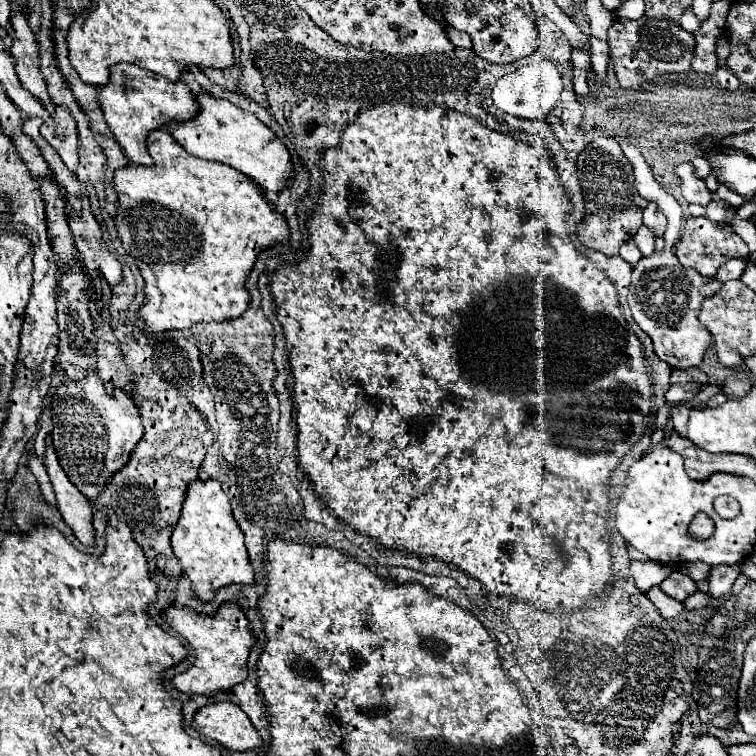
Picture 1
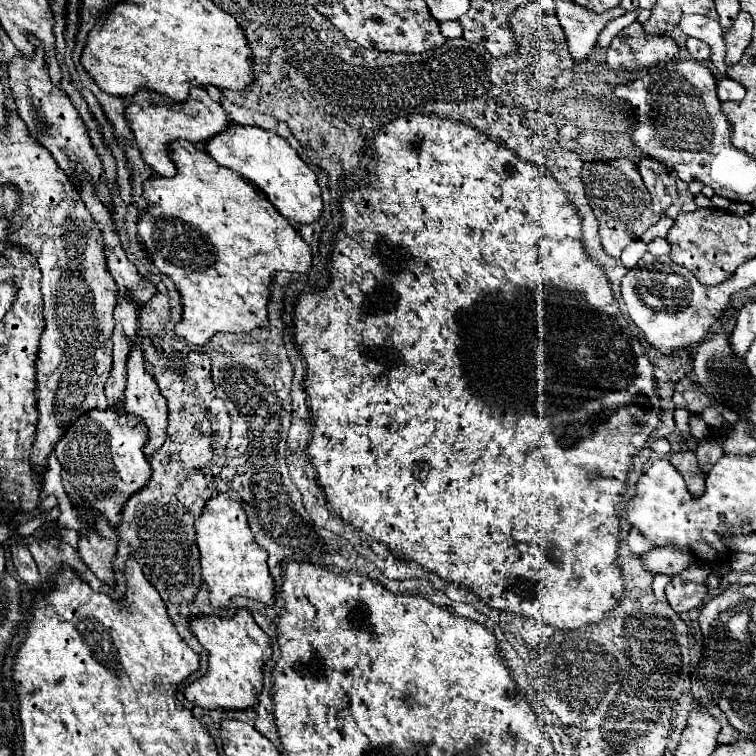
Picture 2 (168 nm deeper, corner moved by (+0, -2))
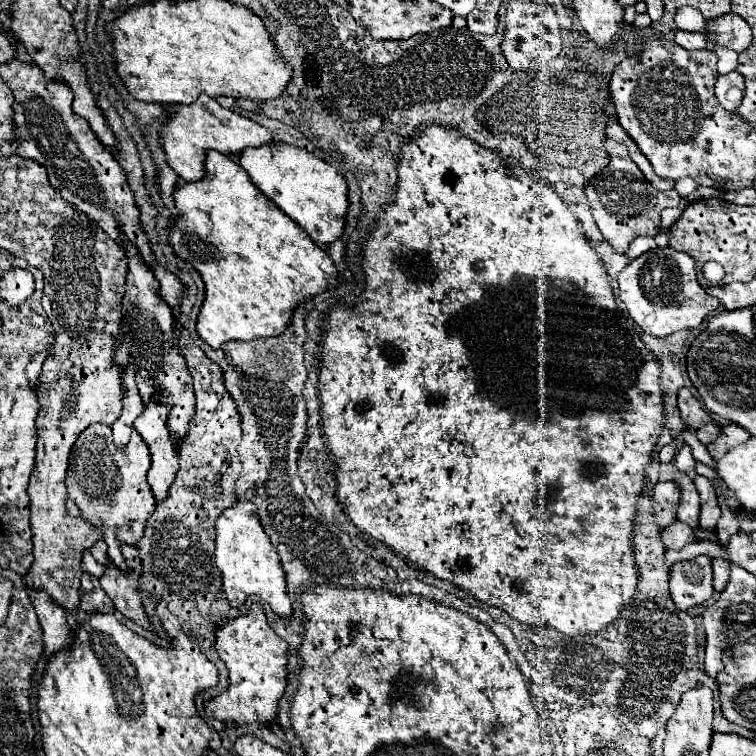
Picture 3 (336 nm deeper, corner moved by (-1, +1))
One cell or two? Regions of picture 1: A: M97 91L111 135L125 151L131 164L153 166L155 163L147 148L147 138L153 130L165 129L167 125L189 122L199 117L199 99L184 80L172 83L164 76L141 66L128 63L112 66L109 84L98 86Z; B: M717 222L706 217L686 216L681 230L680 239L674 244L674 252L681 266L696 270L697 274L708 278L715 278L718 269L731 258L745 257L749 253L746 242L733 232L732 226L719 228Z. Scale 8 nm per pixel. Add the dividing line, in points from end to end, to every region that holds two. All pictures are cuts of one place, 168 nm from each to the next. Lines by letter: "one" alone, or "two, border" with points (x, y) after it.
A: one
B: one

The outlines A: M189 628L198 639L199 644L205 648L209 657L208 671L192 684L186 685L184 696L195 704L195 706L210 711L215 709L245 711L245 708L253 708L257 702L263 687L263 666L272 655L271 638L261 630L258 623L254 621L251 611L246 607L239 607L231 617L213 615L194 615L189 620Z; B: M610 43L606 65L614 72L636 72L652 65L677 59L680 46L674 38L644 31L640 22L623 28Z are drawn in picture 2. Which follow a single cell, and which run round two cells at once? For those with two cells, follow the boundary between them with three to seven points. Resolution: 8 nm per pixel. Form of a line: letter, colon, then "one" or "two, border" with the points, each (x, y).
A: one
B: one

